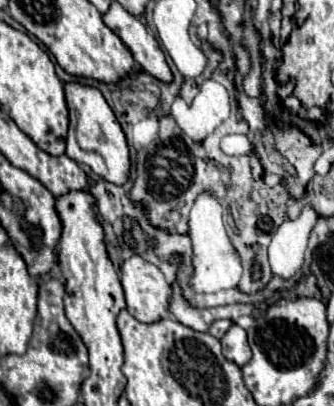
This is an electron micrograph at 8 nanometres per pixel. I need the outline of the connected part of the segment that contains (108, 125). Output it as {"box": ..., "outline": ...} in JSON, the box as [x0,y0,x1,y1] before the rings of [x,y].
{"box":[64,82,130,184],"outline":[[[66,82],[64,84],[66,92],[66,104],[70,112],[70,124],[68,124],[68,136],[66,136],[66,154],[72,160],[78,160],[104,180],[112,184],[124,184],[128,178],[130,170],[130,160],[128,160],[128,144],[126,136],[116,120],[112,116],[110,106],[106,104],[102,92],[94,86],[86,86],[80,82]]]}

